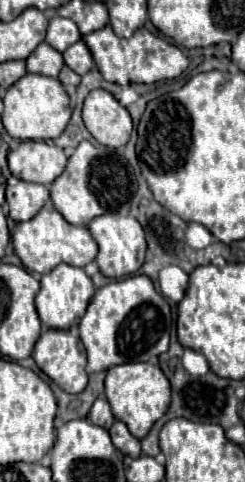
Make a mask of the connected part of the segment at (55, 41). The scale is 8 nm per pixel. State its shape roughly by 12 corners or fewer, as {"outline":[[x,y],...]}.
{"outline":[[50,18],[46,42],[64,52],[82,38],[70,18]]}

